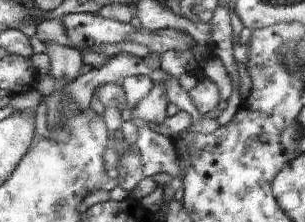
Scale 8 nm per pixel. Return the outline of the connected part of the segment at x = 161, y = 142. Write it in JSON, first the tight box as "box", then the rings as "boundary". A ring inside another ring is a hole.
{"box":[132,119,183,178],"boundary":[[[132,119],[137,126],[137,142],[141,162],[143,162],[143,176],[151,178],[157,172],[165,172],[173,178],[183,176],[183,168],[179,166],[178,154],[173,150],[171,138],[153,131],[146,119]]]}

